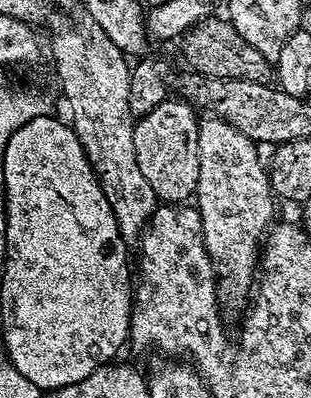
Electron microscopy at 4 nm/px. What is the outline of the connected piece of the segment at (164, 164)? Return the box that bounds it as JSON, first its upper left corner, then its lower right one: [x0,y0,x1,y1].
[133,97,199,205]

